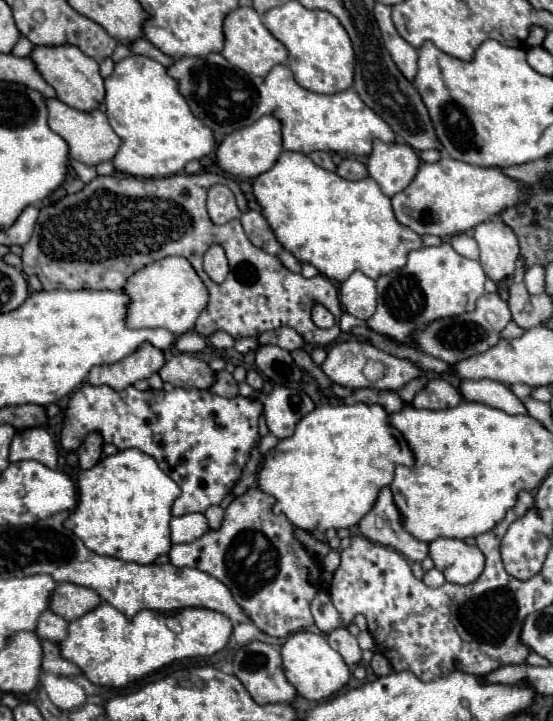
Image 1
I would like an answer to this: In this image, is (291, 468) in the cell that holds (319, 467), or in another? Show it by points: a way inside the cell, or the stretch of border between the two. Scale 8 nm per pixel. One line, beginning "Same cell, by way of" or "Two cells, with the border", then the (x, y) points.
Same cell, by way of (306, 465)

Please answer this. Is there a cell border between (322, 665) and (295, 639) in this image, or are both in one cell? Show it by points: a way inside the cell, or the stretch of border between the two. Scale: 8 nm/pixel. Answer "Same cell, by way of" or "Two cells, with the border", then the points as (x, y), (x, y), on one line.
Same cell, by way of (299, 654)

